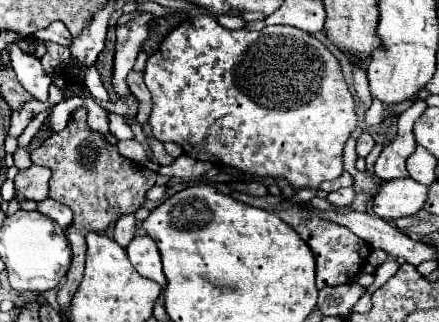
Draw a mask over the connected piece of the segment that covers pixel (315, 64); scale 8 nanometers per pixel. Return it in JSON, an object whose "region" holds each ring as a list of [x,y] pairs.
{"region":[[[194,16],[192,20],[186,20],[178,28],[174,28],[166,38],[164,44],[154,52],[144,70],[144,80],[148,90],[152,92],[154,108],[150,114],[150,126],[152,134],[160,142],[176,142],[182,146],[184,154],[196,158],[196,160],[206,160],[206,162],[222,162],[234,168],[240,168],[242,172],[254,174],[254,176],[284,176],[292,186],[296,188],[318,188],[326,180],[336,180],[344,172],[344,144],[350,138],[352,130],[356,128],[356,112],[354,112],[354,100],[352,94],[344,82],[340,64],[336,56],[312,34],[302,32],[294,26],[264,26],[262,30],[226,30],[218,24],[214,16]]]}

